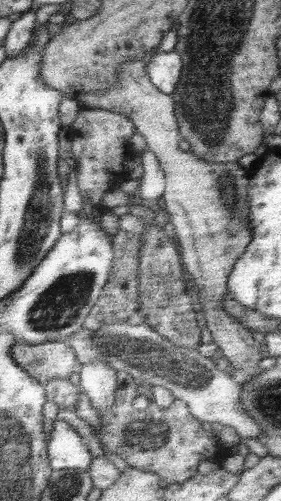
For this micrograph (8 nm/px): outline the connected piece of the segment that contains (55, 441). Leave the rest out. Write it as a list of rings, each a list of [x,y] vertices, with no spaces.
[[[55,419],[50,437],[50,457],[54,470],[88,470],[92,467],[87,441],[69,422]]]

